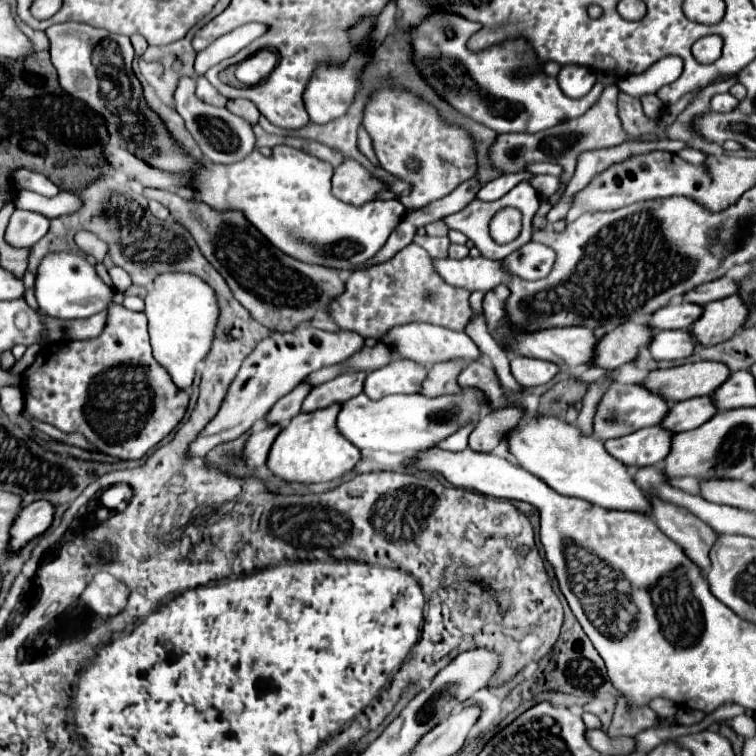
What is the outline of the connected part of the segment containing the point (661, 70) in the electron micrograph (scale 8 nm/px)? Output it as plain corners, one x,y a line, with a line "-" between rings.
679,57
663,59
659,65
653,65
643,75
629,75
617,81
619,89
627,95
641,99
643,95
657,93
663,85
673,83
683,71
683,61

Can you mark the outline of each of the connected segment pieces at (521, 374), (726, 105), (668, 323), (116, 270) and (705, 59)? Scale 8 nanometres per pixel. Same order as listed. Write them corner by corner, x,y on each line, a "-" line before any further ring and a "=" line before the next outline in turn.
523,355
511,357
511,373
523,387
535,387
551,381
557,375
559,367
555,363
543,363
541,359
527,359
=
729,93
715,95
715,97
711,99
711,111
715,111
715,113
729,113
729,111
733,111
737,105
739,105
739,101
737,101
733,95
729,95
=
679,303
679,305
667,305
659,309
651,319
653,333
661,329
689,329
699,315
703,315
703,307
695,303
=
111,267
111,269
109,269
109,275
111,275
117,291
127,291
127,289
131,287
131,277
129,277
129,273
123,271
121,267
=
707,35
707,37
701,37
699,41
695,41
693,55
699,63
711,63
711,61
719,59
721,47
723,47
723,39
719,35

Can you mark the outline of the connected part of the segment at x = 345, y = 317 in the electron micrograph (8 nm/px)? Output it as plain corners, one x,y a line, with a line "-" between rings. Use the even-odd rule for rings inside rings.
411,243
395,255
391,263
383,263
367,271
353,271
345,283
345,291
329,303
327,313
339,329
355,331
363,339
381,339
387,329
411,321
427,321
453,331
463,331
473,311
469,305
469,291
447,285
435,271
429,253
-
427,293
433,293
433,299
425,299

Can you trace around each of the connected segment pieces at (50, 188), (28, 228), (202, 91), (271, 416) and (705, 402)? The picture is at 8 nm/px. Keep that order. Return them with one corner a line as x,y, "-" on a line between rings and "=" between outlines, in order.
17,169
13,173
13,187
17,191
29,189
29,191
35,191
35,193
47,195
47,197
53,197
59,193
59,187
55,183
51,183
45,175
29,171
29,169
=
15,209
7,231
5,231
5,239
11,247
19,247
19,249
29,249
33,247
39,239
45,237
49,229
49,219
43,217
41,213
33,213
33,211
21,211
=
199,77
199,99
215,107
225,107
227,103
227,99
215,87
211,87
211,83
205,77
=
305,383
297,385
291,393
287,393
283,399
279,399
279,403
275,403
275,407
267,413
265,421
269,425
285,425
285,423
289,423
295,415
299,415
301,403
307,397
307,391
311,391
311,387
307,387
=
695,397
687,401
679,401
671,405
671,415
663,419
661,427
667,427
669,431
689,431
695,427
701,427
717,413
715,401
709,397

